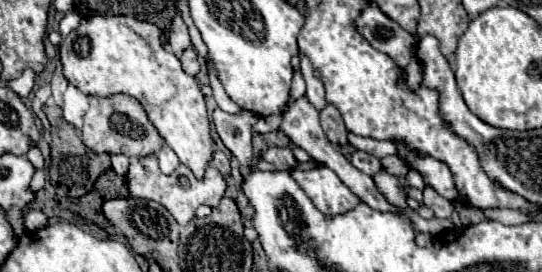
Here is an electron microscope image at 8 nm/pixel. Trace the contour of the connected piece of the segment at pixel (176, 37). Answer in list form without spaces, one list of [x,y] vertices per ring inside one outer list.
[[[174,19],[172,21],[172,27],[170,27],[170,39],[168,39],[170,47],[174,53],[178,51],[184,51],[188,49],[192,43],[190,43],[190,35],[188,35],[188,29],[184,25],[182,19]]]

